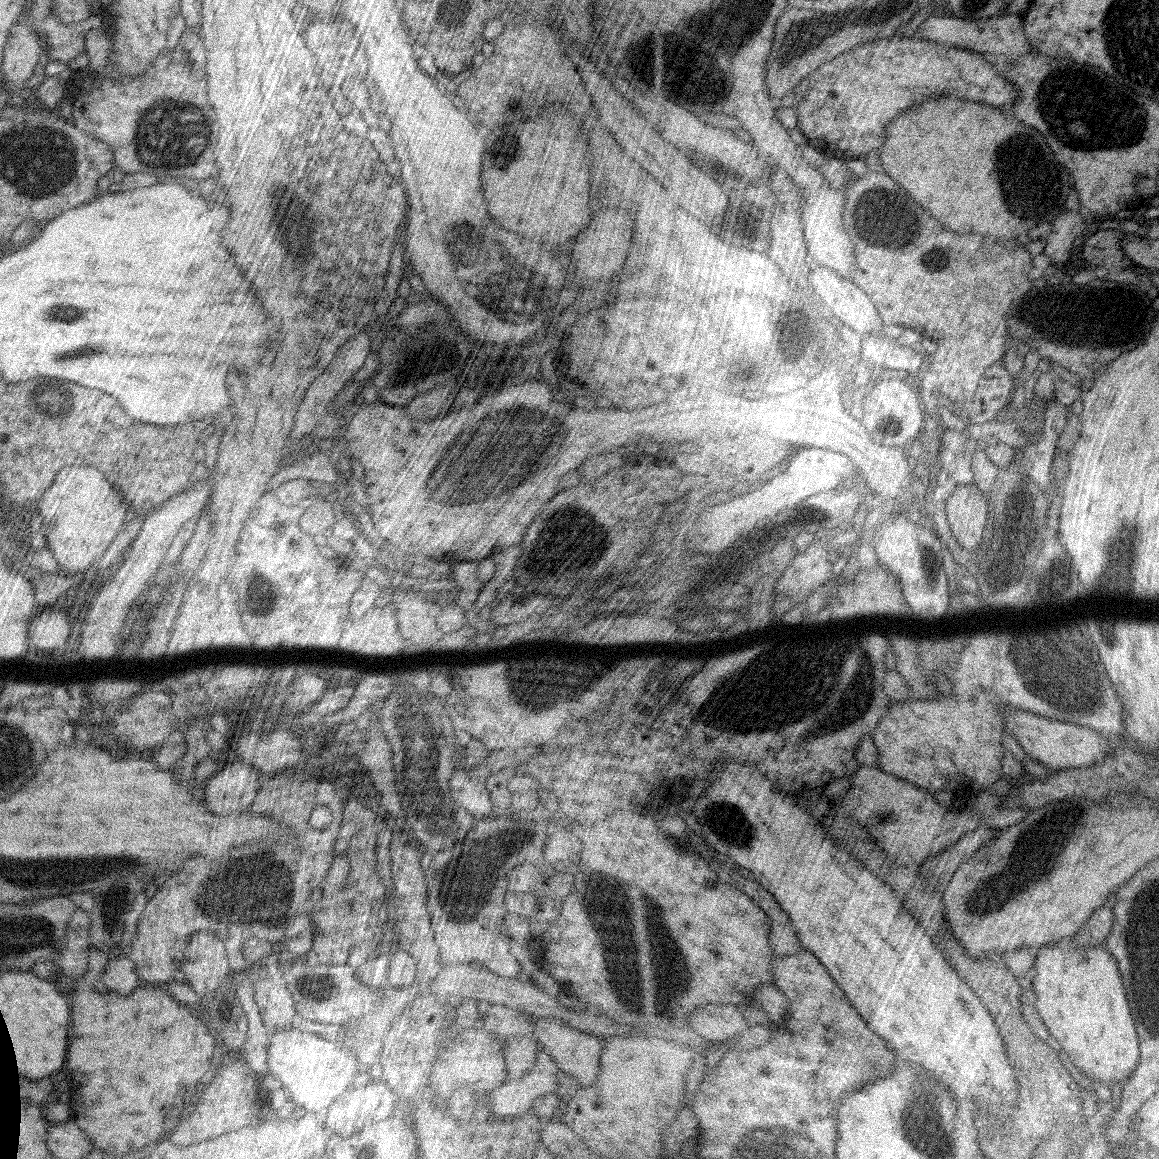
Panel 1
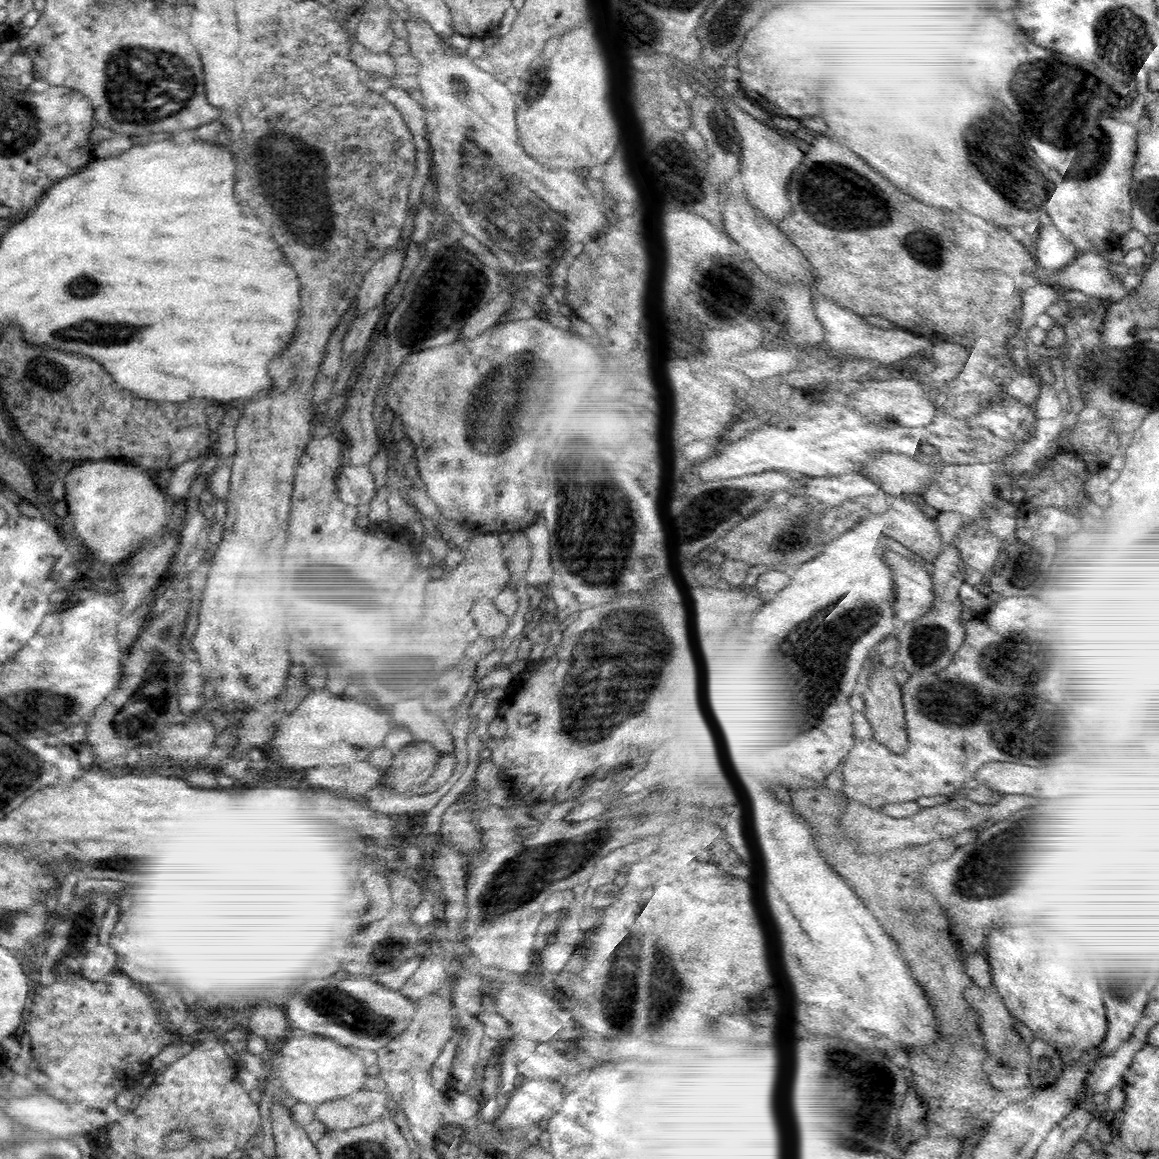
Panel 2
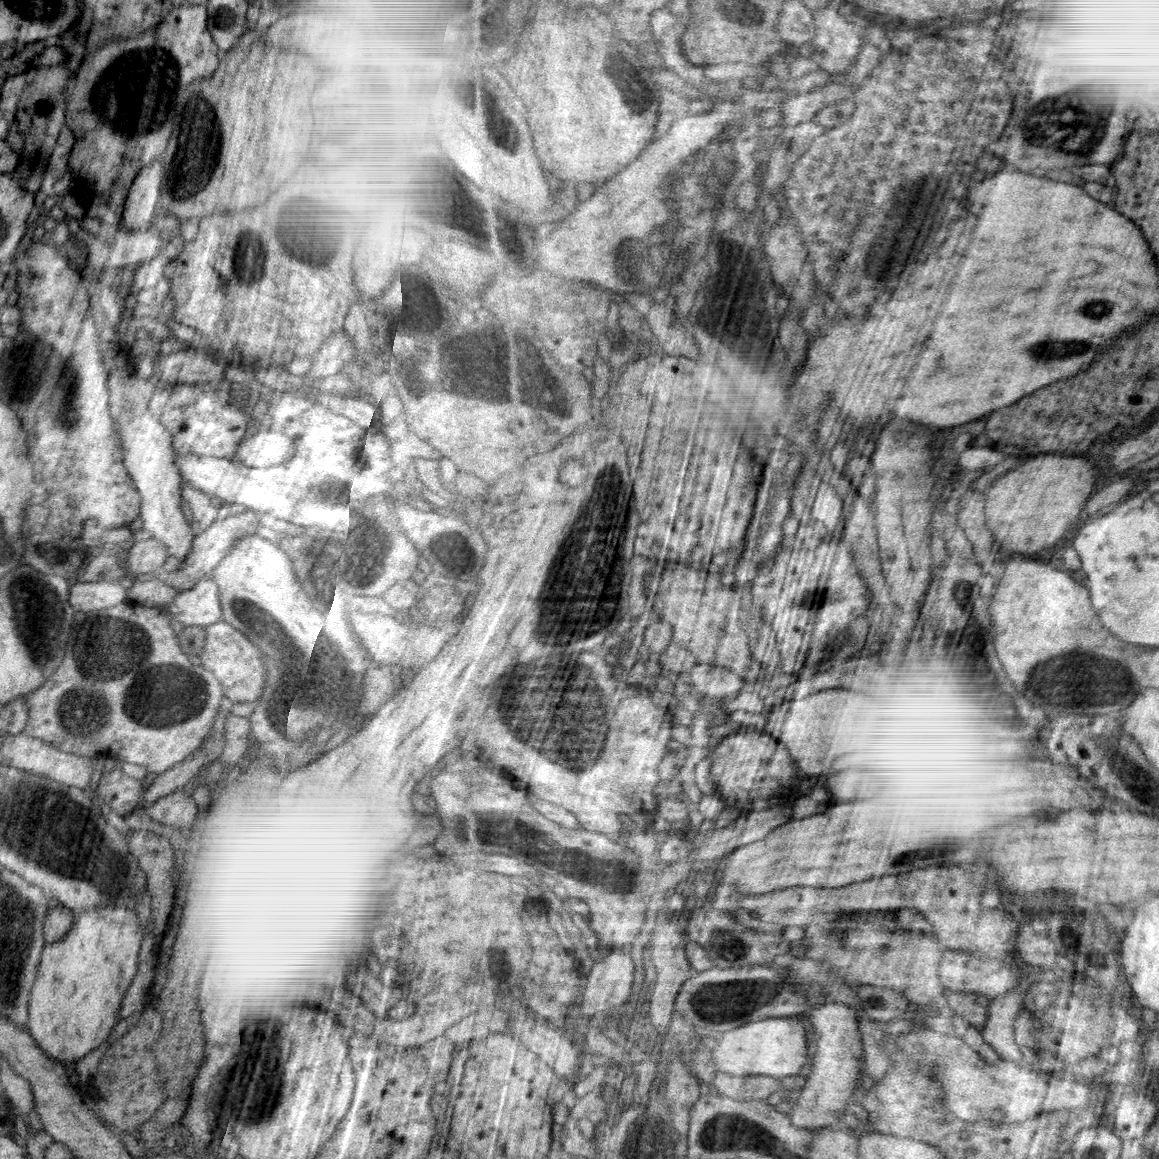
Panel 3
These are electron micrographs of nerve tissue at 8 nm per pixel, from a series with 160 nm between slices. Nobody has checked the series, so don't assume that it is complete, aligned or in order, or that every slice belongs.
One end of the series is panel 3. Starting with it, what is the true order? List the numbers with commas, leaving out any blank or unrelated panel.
3, 2, 1

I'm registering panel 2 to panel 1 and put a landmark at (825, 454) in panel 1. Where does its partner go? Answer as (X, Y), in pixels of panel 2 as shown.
(779, 434)

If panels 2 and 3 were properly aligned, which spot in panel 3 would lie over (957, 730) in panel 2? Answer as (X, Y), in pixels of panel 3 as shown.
(157, 719)

